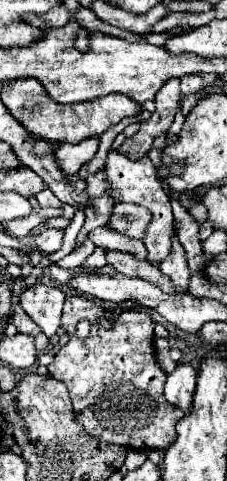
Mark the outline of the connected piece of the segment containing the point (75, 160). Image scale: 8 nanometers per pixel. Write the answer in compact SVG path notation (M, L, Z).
M88 138L82 140L80 144L60 144L60 150L56 150L56 160L62 168L64 174L76 174L86 162L94 158L98 152L100 140L98 138Z

